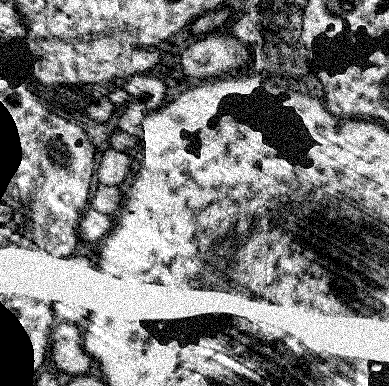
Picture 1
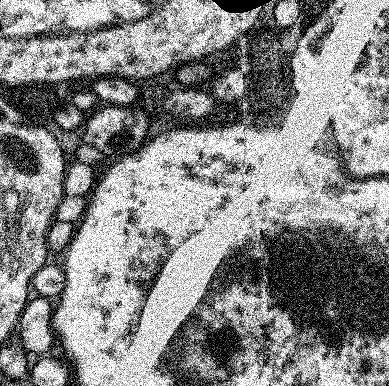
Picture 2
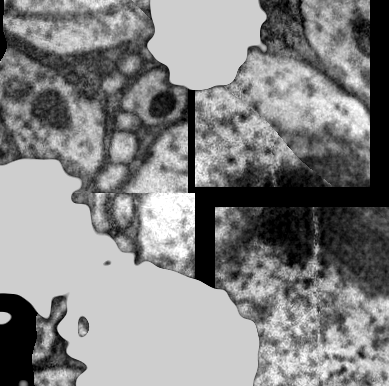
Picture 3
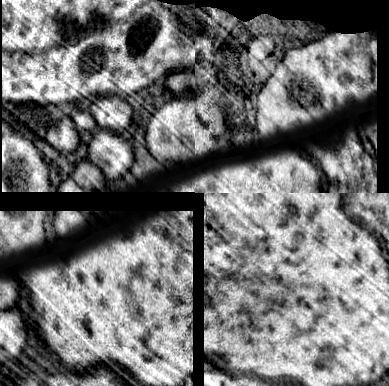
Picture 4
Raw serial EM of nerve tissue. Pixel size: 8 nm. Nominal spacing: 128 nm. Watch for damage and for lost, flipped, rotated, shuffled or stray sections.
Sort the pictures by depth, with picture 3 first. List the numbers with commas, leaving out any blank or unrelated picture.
3, 2, 1, 4

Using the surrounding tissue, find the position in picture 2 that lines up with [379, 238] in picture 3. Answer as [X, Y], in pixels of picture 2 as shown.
[329, 269]

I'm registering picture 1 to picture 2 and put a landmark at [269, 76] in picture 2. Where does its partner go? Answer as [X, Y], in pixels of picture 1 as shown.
[283, 24]

